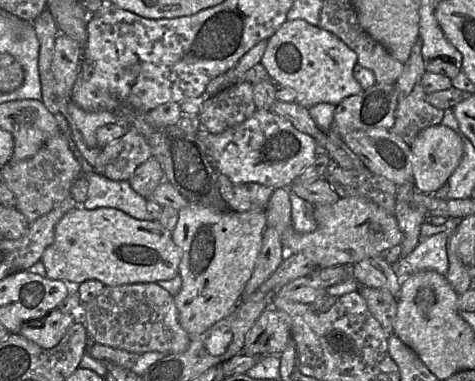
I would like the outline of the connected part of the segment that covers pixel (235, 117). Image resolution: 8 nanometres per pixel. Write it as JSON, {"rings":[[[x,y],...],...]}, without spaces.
{"rings":[[[242,80],[204,101],[200,120],[212,134],[219,134],[251,117],[257,106],[254,85]]]}

